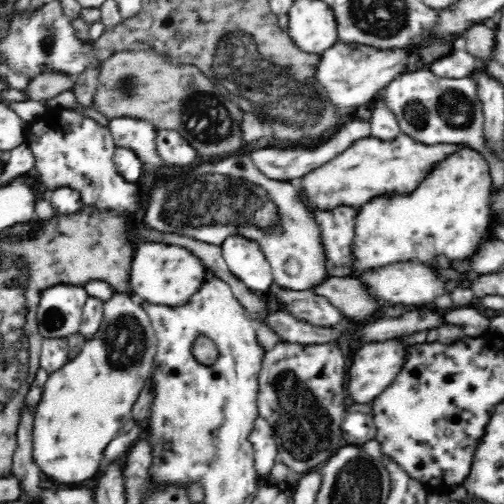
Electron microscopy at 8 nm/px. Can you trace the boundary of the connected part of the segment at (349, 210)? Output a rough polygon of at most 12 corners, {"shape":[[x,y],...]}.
{"shape":[[354,207],[313,210],[332,277],[350,277]]}

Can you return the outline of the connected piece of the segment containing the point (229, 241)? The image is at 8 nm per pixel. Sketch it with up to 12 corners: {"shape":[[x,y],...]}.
{"shape":[[228,236],[221,251],[249,290],[267,294],[273,272],[261,246]]}

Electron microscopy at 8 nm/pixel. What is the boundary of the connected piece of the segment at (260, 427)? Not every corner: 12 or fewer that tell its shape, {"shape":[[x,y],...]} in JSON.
{"shape":[[254,420],[249,435],[264,480],[277,462],[270,423]]}

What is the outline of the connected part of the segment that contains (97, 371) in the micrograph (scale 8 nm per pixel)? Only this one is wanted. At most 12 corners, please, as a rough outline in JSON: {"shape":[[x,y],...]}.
{"shape":[[140,302],[48,374],[32,458],[56,486],[95,483],[153,374]]}

